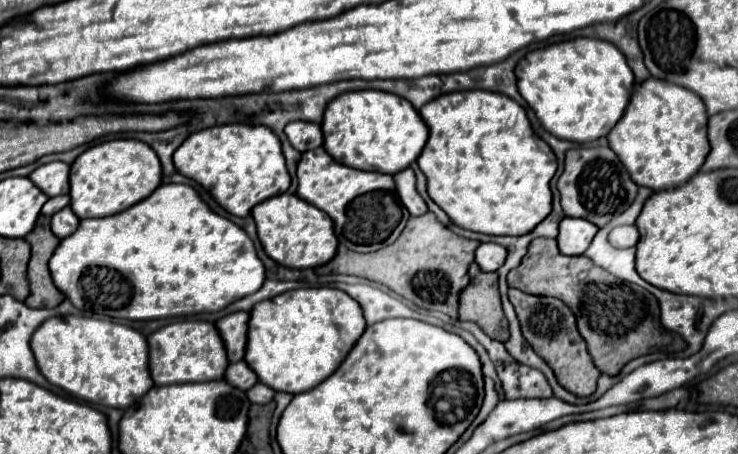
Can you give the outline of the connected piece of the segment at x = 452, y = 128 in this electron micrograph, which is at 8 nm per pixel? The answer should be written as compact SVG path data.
M454 91L426 103L420 115L428 125L430 137L418 157L418 165L426 175L430 199L448 213L454 225L486 235L520 237L550 215L550 179L558 169L556 155L550 145L534 133L526 111L516 101L492 91Z

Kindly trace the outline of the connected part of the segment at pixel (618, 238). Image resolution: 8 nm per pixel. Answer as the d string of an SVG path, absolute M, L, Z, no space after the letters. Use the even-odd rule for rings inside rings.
M622 225L622 227L616 227L616 229L612 229L610 235L608 235L610 245L614 245L616 249L636 247L638 239L640 239L640 233L638 233L638 227L634 227L634 225Z

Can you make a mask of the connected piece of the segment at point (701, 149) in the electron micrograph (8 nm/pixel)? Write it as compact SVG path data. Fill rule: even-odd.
M650 77L634 87L624 117L608 133L608 143L636 185L668 191L684 185L702 169L700 165L710 153L706 123L708 115L700 97L668 81Z

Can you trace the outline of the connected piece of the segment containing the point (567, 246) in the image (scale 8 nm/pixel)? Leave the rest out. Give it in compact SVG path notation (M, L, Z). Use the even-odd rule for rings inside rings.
M564 217L560 221L560 233L558 233L558 247L564 255L582 255L584 249L594 239L594 233L598 233L598 227L584 219L572 219Z

